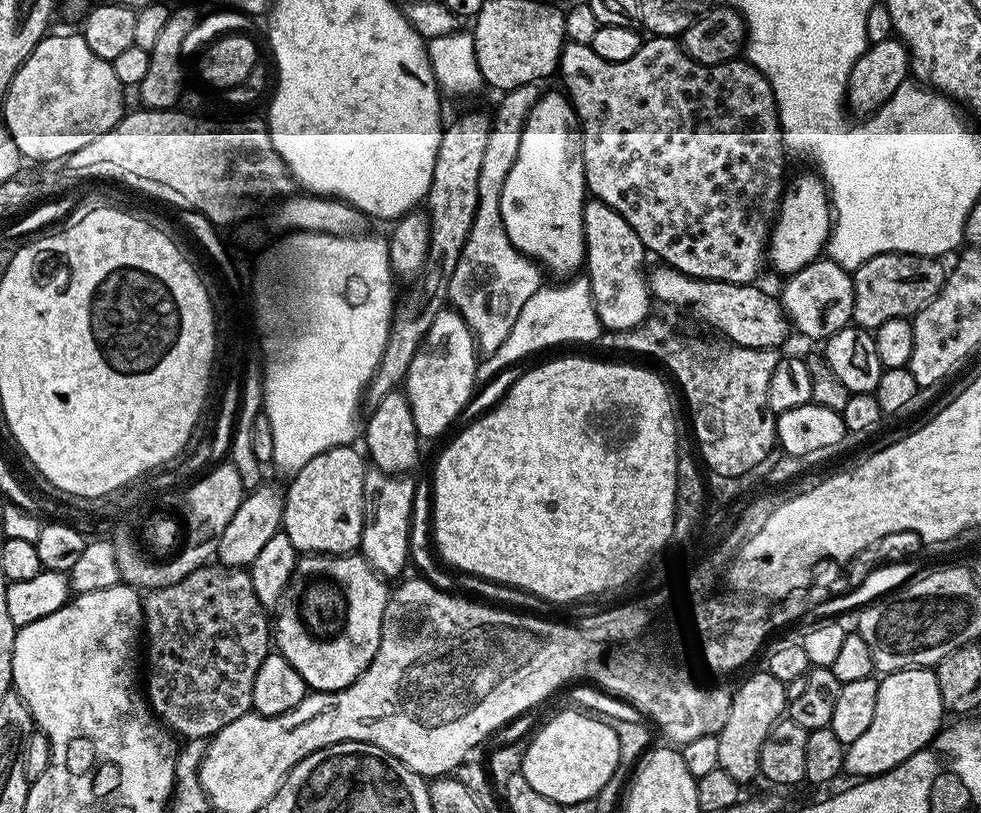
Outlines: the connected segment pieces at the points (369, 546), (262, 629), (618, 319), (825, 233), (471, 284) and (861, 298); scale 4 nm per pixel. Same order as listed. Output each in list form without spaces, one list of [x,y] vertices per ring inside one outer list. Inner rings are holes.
[[[375,466],[364,473],[364,525],[358,552],[385,578],[399,577],[404,564],[410,560],[408,535],[412,532],[412,503],[416,500],[416,484],[412,478],[408,474],[383,472]]]
[[[205,566],[194,570],[194,574],[186,574],[180,582],[174,586],[165,588],[153,588],[143,597],[144,626],[143,639],[146,641],[146,656],[148,652],[148,676],[146,672],[146,699],[148,707],[155,712],[165,728],[171,730],[177,737],[185,741],[203,740],[215,736],[218,730],[230,726],[238,718],[249,715],[252,712],[252,691],[254,690],[254,678],[258,674],[258,666],[270,654],[270,616],[258,602],[258,594],[254,594],[254,582],[251,571],[244,568],[226,568],[223,566]]]
[[[595,198],[585,203],[584,268],[601,329],[621,332],[637,328],[649,319],[651,312],[648,311],[654,308],[654,301],[648,290],[644,256],[646,249],[643,242],[634,230],[630,230],[630,222],[626,222],[618,210],[610,210],[606,202]]]
[[[819,175],[791,177],[790,186],[785,187],[780,200],[780,211],[768,238],[767,259],[783,274],[802,270],[810,262],[821,259],[828,237],[832,235],[834,213],[828,194],[828,185]]]
[[[535,83],[520,85],[499,97],[500,105],[496,108],[496,116],[491,117],[490,139],[486,141],[482,170],[478,173],[478,208],[474,214],[474,224],[470,238],[466,238],[466,246],[462,246],[462,258],[458,266],[454,266],[454,274],[450,278],[447,303],[462,314],[476,339],[477,349],[484,354],[498,350],[498,346],[506,342],[506,334],[510,334],[514,322],[518,322],[518,318],[524,314],[526,302],[542,288],[541,265],[531,256],[522,255],[514,242],[510,242],[500,209],[502,186],[506,182],[506,174],[510,174],[510,166],[514,166],[516,161],[524,119],[538,98],[536,89]]]
[[[909,252],[878,254],[852,272],[854,310],[852,324],[874,330],[890,318],[911,318],[922,311],[942,290],[946,268],[939,259]]]

